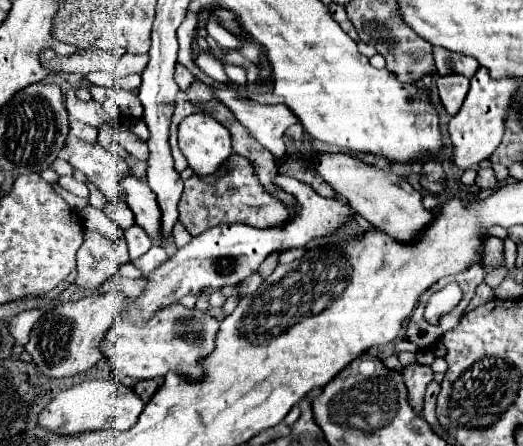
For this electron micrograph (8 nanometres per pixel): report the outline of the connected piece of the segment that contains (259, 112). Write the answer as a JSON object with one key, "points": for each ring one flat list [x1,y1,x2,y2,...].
{"points":[[216,89,214,91,216,97,236,115,236,119,240,119,240,123,252,133,252,137,262,143,268,151,272,151,272,155,276,159,284,157,286,153,286,143,284,143,284,131,292,125,292,123,298,123,296,115,292,115,292,111,288,111,288,107,284,105,260,105,252,99,246,99,246,97,240,97,236,93,232,93,230,89]]}

